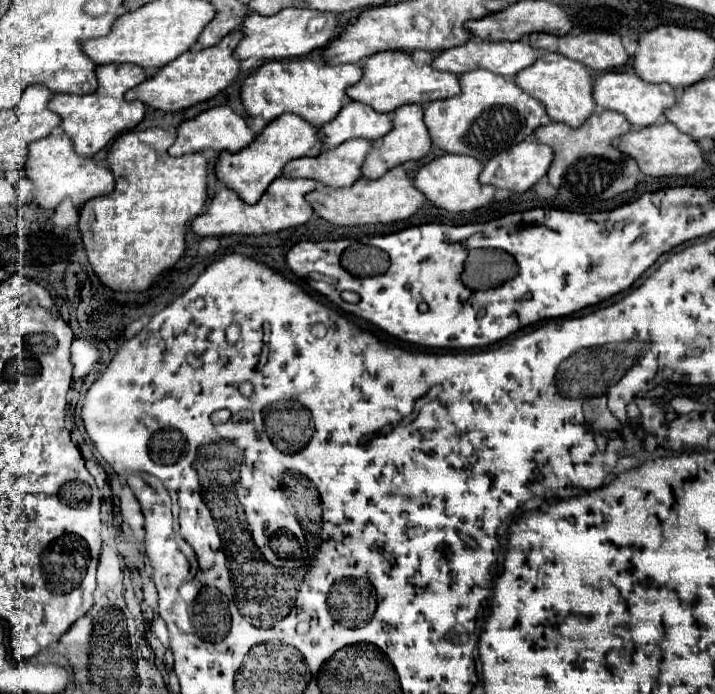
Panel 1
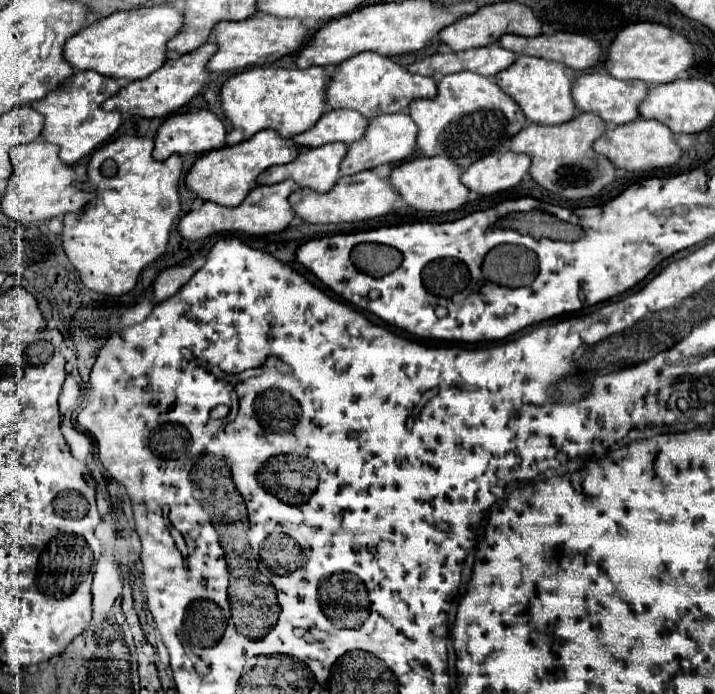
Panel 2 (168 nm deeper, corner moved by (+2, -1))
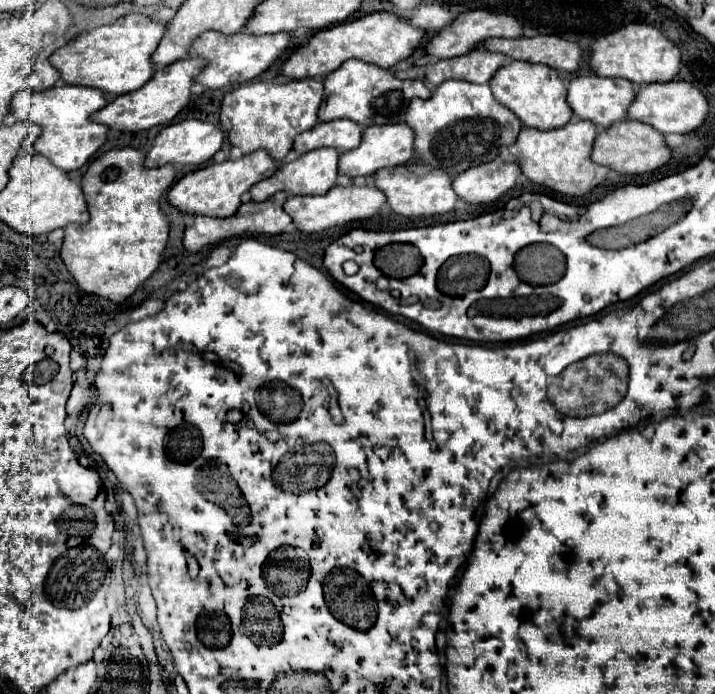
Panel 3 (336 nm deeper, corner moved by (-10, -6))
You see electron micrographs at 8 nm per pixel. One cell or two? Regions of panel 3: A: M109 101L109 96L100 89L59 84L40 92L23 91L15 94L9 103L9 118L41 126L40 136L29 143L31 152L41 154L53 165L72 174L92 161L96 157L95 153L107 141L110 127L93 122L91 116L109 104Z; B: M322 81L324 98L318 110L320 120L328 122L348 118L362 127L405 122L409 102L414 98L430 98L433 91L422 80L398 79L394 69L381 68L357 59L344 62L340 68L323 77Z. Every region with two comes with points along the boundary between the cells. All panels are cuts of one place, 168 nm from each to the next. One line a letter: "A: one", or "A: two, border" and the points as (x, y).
A: one
B: one

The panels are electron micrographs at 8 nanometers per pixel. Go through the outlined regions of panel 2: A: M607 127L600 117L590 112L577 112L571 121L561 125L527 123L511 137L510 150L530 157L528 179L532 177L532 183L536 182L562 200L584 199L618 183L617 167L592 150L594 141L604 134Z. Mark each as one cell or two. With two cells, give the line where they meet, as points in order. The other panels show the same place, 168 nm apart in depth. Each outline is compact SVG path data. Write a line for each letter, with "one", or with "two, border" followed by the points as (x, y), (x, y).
A: one

